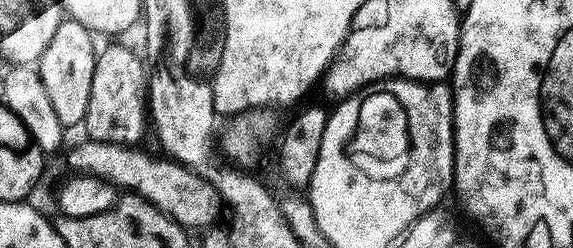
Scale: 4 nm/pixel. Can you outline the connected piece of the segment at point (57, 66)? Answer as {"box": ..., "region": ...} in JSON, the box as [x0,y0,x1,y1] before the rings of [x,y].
{"box":[37,18,97,126],"region":[[[65,18],[57,26],[57,34],[49,38],[49,46],[39,55],[37,67],[41,82],[45,82],[45,91],[49,94],[49,102],[53,105],[53,114],[65,126],[82,125],[85,110],[89,106],[89,90],[93,82],[93,70],[97,47],[93,41],[93,33],[85,26],[70,18]]]}

